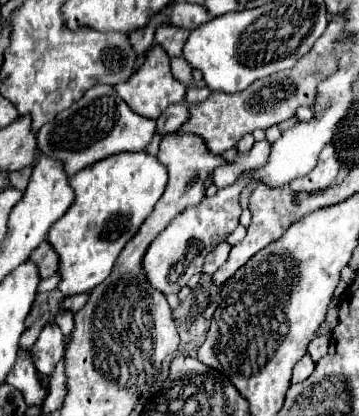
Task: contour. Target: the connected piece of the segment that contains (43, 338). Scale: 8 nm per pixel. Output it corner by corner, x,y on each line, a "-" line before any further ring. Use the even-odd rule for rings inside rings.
48,322
42,328
30,354
32,354
32,362
34,362
36,370
44,376
50,376
54,372
56,364
60,362
60,358
64,356
64,334
62,334
62,330
54,322

